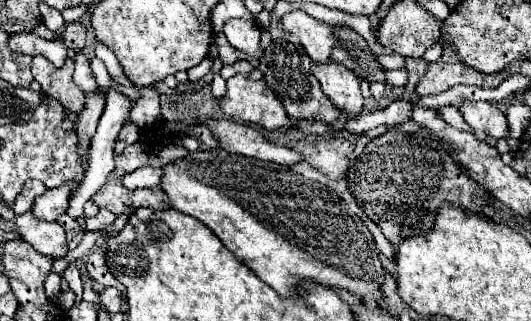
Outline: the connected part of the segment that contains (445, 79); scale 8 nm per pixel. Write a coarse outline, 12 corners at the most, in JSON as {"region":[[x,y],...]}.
{"region":[[444,43],[415,90],[418,97],[442,93],[454,85],[492,89],[508,75],[494,75],[464,65]]}

